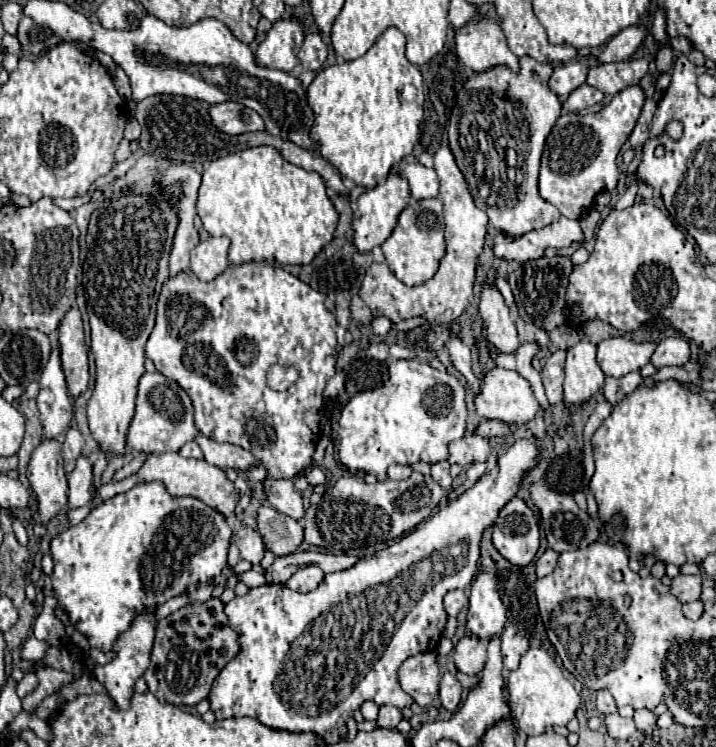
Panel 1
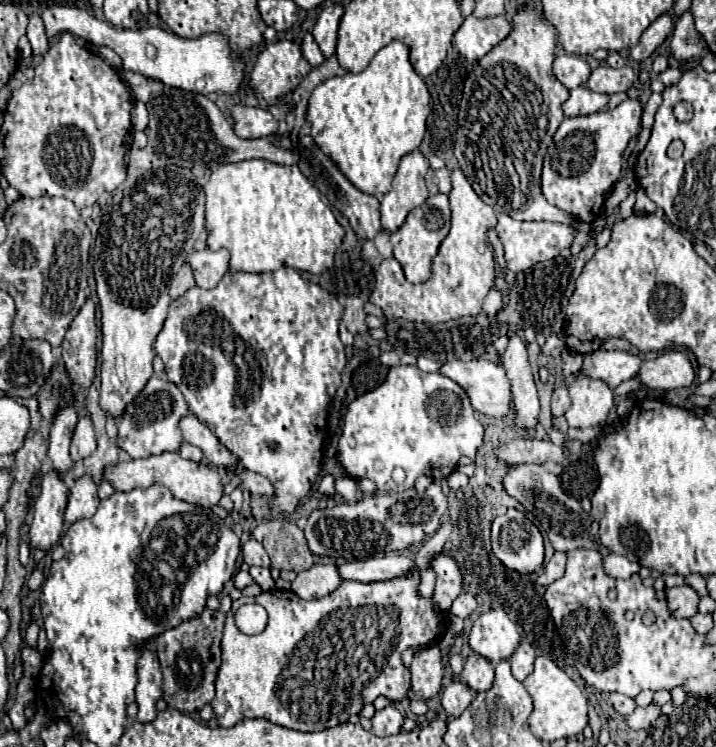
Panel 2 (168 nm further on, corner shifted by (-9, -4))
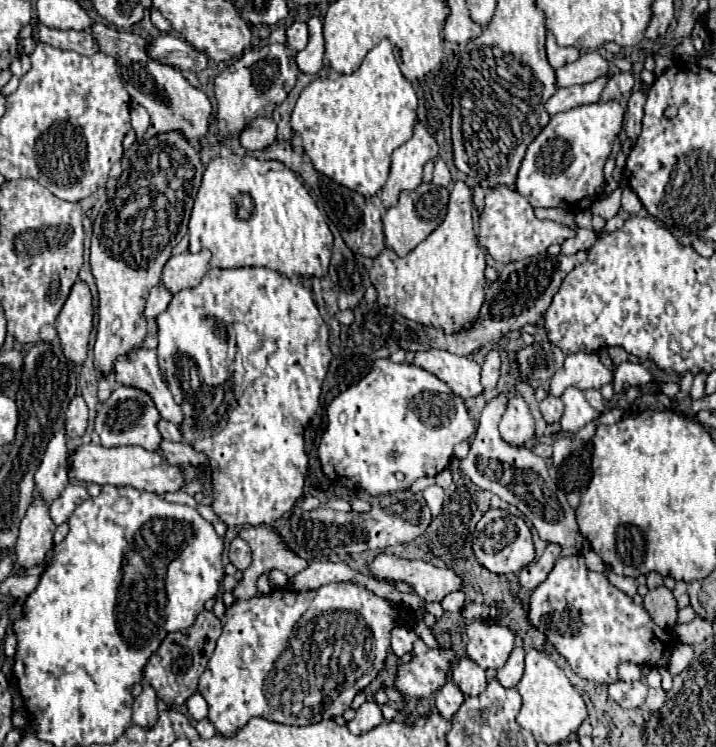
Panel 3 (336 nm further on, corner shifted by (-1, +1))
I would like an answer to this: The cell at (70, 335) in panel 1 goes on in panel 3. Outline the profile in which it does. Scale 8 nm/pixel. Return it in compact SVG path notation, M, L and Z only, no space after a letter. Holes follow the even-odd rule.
M77 281L57 317L57 333L61 339L61 349L67 357L81 365L87 357L87 345L93 323L93 303L91 291L85 281Z

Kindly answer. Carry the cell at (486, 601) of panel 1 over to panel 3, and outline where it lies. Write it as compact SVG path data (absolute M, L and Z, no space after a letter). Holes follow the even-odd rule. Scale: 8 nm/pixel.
M497 621L467 625L467 657L483 669L501 669L513 651L513 631Z

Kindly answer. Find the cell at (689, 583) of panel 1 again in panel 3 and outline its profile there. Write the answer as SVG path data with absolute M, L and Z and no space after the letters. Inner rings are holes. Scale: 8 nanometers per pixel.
M657 587L657 589L649 591L643 597L643 607L651 615L655 625L659 625L661 629L669 631L669 629L675 627L677 605L675 605L673 593L667 587Z

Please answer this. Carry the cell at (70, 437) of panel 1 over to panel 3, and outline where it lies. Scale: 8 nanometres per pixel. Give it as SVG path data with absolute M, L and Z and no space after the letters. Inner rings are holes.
M75 395L69 403L67 409L67 421L65 421L65 429L69 437L81 437L85 433L88 425L88 407L83 401L81 395Z

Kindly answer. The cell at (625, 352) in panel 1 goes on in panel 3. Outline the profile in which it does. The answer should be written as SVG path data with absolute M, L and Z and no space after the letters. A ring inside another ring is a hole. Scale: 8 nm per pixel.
M573 353L565 359L565 365L553 375L549 393L561 397L567 387L577 389L599 389L605 383L611 383L613 373L599 361L593 353Z

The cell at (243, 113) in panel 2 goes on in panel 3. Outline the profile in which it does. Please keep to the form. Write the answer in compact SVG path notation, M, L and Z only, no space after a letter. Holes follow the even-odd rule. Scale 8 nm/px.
M253 119L249 127L239 135L241 147L247 151L259 151L267 149L275 141L275 131L277 125L273 119Z

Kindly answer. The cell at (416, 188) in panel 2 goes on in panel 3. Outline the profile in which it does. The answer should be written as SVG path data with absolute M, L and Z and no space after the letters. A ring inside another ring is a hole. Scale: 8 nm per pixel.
M417 121L413 137L393 151L389 181L381 189L383 205L391 207L395 205L401 191L413 191L415 187L419 187L425 163L435 161L437 155L437 139L431 135L425 123Z

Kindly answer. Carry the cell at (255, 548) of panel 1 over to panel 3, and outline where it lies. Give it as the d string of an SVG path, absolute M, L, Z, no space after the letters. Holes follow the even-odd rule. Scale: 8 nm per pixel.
M235 537L235 539L231 541L227 555L229 555L229 561L231 561L239 571L245 571L245 569L251 565L251 549L249 549L249 545L247 545L243 539L239 539L239 537Z

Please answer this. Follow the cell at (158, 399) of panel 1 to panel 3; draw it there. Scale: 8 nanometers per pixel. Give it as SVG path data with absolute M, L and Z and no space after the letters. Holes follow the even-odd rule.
M117 387L111 397L99 405L95 425L97 425L97 435L101 439L103 447L121 447L121 445L139 445L147 451L157 451L161 443L161 435L157 429L159 421L159 411L155 409L151 397L143 393L141 389L131 389L131 387Z

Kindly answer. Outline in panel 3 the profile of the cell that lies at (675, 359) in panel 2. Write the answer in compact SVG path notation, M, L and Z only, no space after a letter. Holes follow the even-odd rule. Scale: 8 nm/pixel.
M601 351L599 357L613 373L613 391L615 393L623 393L623 391L627 391L633 385L647 385L647 383L651 383L651 373L641 363L629 363L627 361L627 363L621 363L621 365L613 367L613 363L607 357L605 351Z

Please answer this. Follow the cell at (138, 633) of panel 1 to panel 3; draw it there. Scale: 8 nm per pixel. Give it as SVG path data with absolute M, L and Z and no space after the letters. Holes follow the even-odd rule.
M143 683L143 693L133 703L133 723L143 729L151 729L157 723L157 695L147 683Z

